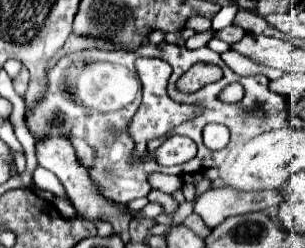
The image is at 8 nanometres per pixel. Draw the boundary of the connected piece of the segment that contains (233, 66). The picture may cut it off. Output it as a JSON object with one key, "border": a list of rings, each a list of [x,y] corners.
{"border":[[[233,49],[225,51],[225,53],[221,55],[221,59],[223,59],[223,61],[227,63],[227,67],[229,67],[233,73],[237,73],[237,75],[257,75],[257,73],[261,73],[261,75],[265,75],[265,77],[269,77],[269,79],[275,79],[275,69],[273,69],[273,67],[255,63],[255,61],[251,61],[249,57],[245,57],[245,55],[241,55],[241,53],[233,51]]]}

